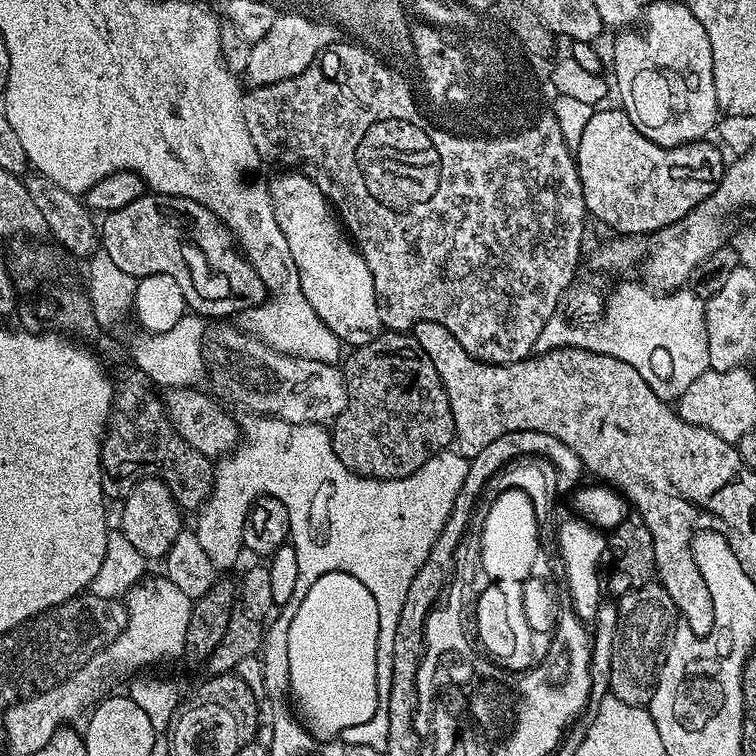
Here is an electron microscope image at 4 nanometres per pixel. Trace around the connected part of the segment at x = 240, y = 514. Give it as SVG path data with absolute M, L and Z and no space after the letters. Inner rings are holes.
M252 414L247 418L249 420L242 424L240 443L215 465L212 494L197 509L194 531L198 542L212 564L218 570L224 570L237 560L240 552L243 553L242 527L245 526L249 506L254 501L259 497L273 496L282 502L282 506L286 506L290 514L290 545L297 554L298 578L294 594L279 609L271 628L269 626L265 631L263 659L268 662L275 660L272 668L267 667L263 673L263 683L270 688L284 688L292 682L292 624L296 624L296 616L300 616L300 608L304 608L304 600L308 600L311 587L326 574L349 576L356 579L356 584L366 586L364 592L372 596L372 608L376 608L376 648L372 648L376 708L372 708L372 716L368 716L368 720L360 720L360 724L348 724L348 729L320 732L316 738L371 746L382 752L389 740L390 677L393 673L394 630L398 626L398 614L402 614L402 602L406 602L406 590L410 590L414 574L418 574L418 570L424 567L426 554L430 554L430 546L434 546L434 538L438 538L442 526L446 526L446 518L450 518L454 498L462 493L469 457L461 456L456 450L445 450L437 452L417 472L400 480L371 480L368 476L359 476L342 466L338 454L334 454L332 437L327 427L319 424L291 424L285 420L275 420L273 416Z

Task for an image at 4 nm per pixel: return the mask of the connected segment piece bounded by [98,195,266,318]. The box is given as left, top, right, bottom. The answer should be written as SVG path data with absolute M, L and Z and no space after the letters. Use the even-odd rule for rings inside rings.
M165 196L164 204L132 203L107 213L98 228L98 244L106 254L110 254L110 262L118 266L118 270L126 270L126 274L134 277L150 274L170 274L174 282L182 289L185 305L193 313L201 317L232 316L235 312L247 313L248 309L263 304L266 299L264 283L258 278L250 262L244 259L243 252L234 243L234 237L228 227L206 206L193 200L178 196Z

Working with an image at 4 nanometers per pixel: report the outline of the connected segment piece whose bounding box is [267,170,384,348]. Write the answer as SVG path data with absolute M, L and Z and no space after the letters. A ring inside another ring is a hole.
M280 170L273 180L267 181L270 202L274 206L274 218L278 218L278 230L286 234L286 243L290 245L290 255L294 257L294 266L298 266L299 286L303 297L309 302L322 322L326 323L333 334L349 347L360 347L373 341L383 331L381 316L378 314L376 295L374 294L373 275L360 256L355 244L346 235L346 229L340 223L328 197L318 190L314 182L302 172Z

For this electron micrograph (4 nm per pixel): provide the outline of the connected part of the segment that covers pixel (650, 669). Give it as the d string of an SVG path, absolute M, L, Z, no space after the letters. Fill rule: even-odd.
M659 583L647 584L645 588L628 588L625 593L616 604L618 622L610 654L608 691L622 702L639 708L654 698L668 643L678 628L678 613L670 594L666 594Z

